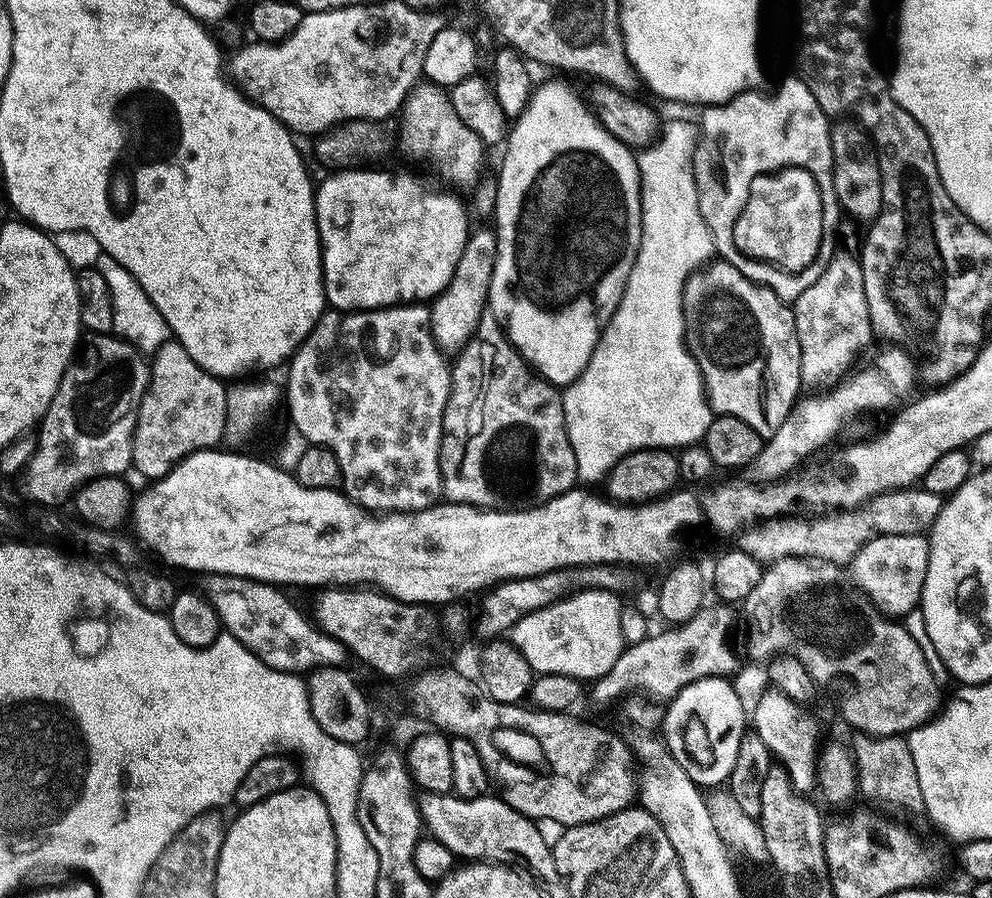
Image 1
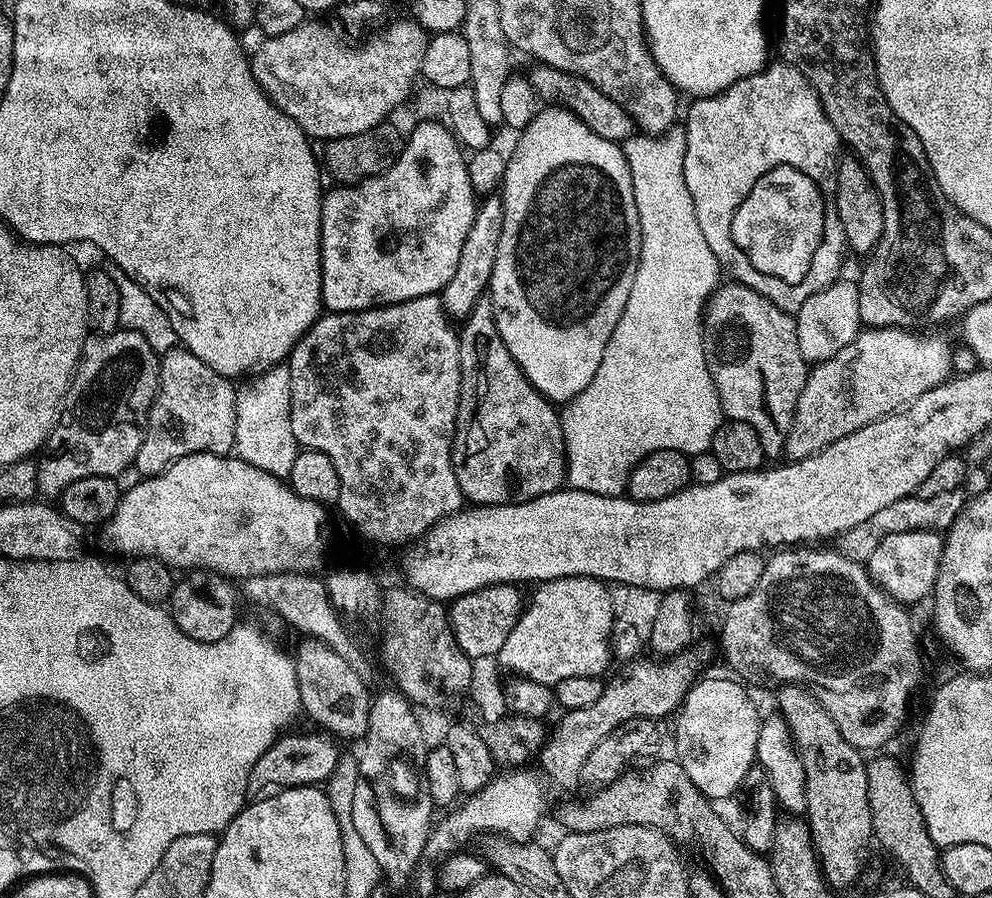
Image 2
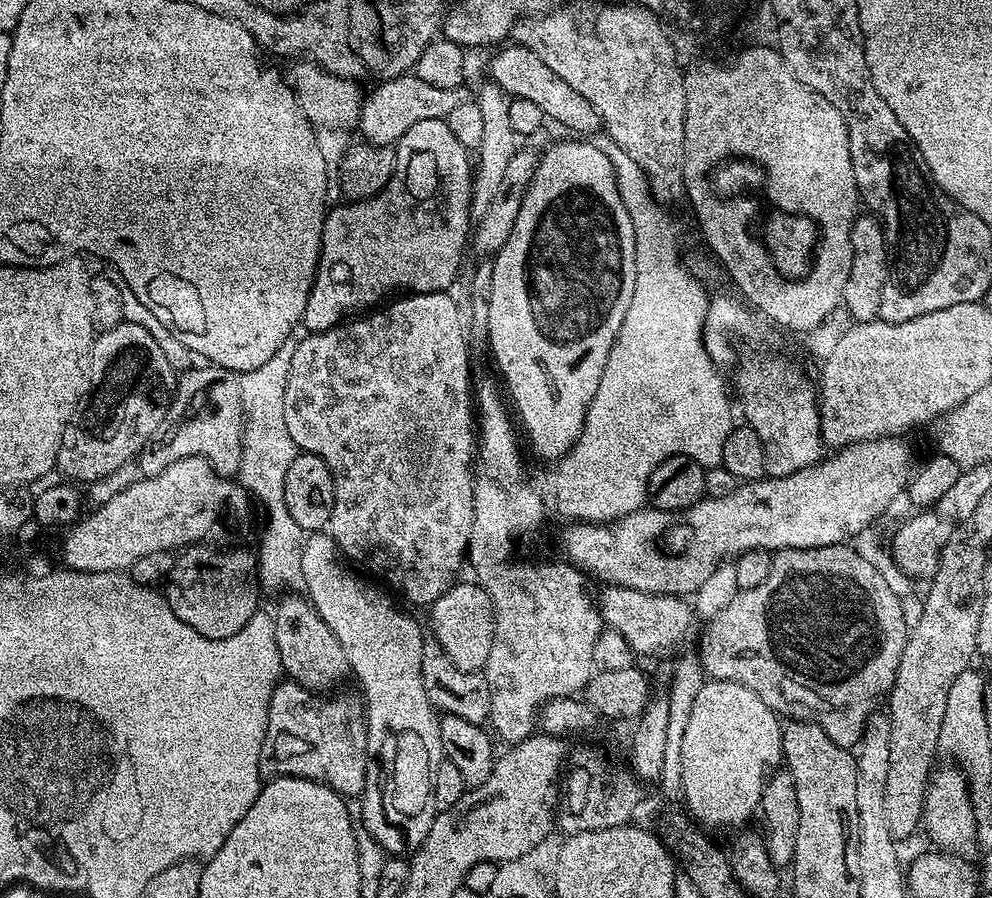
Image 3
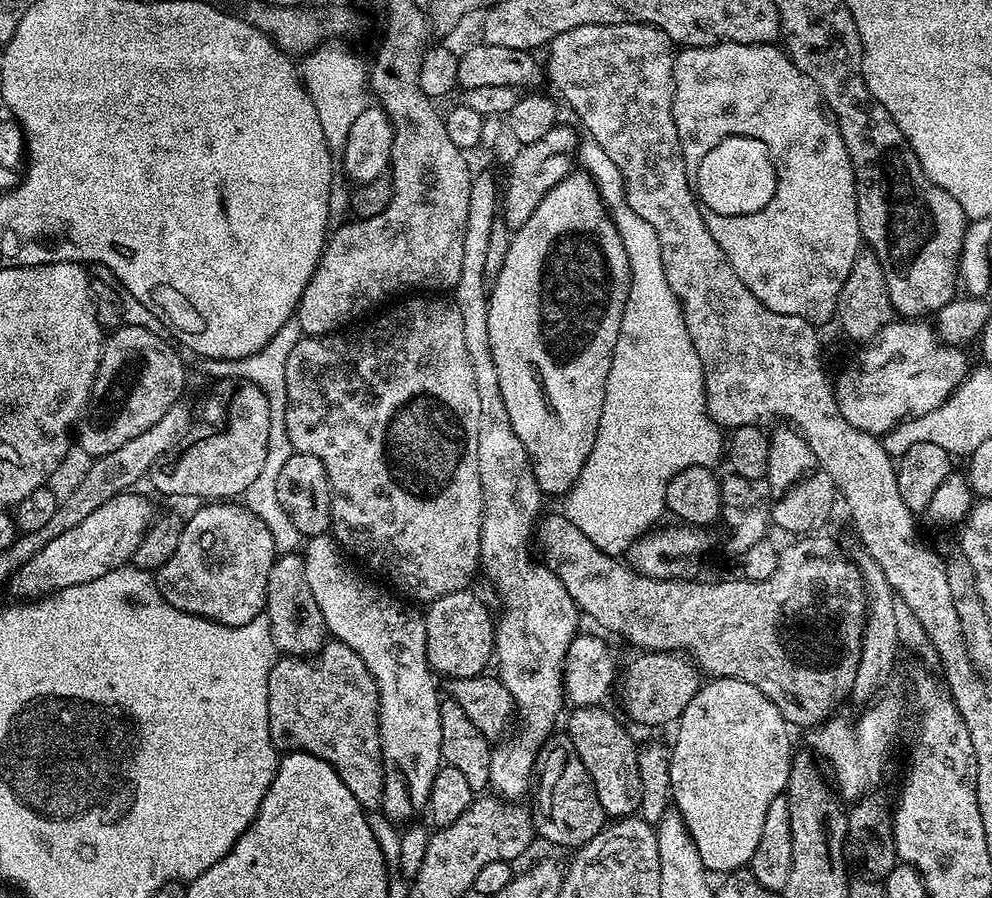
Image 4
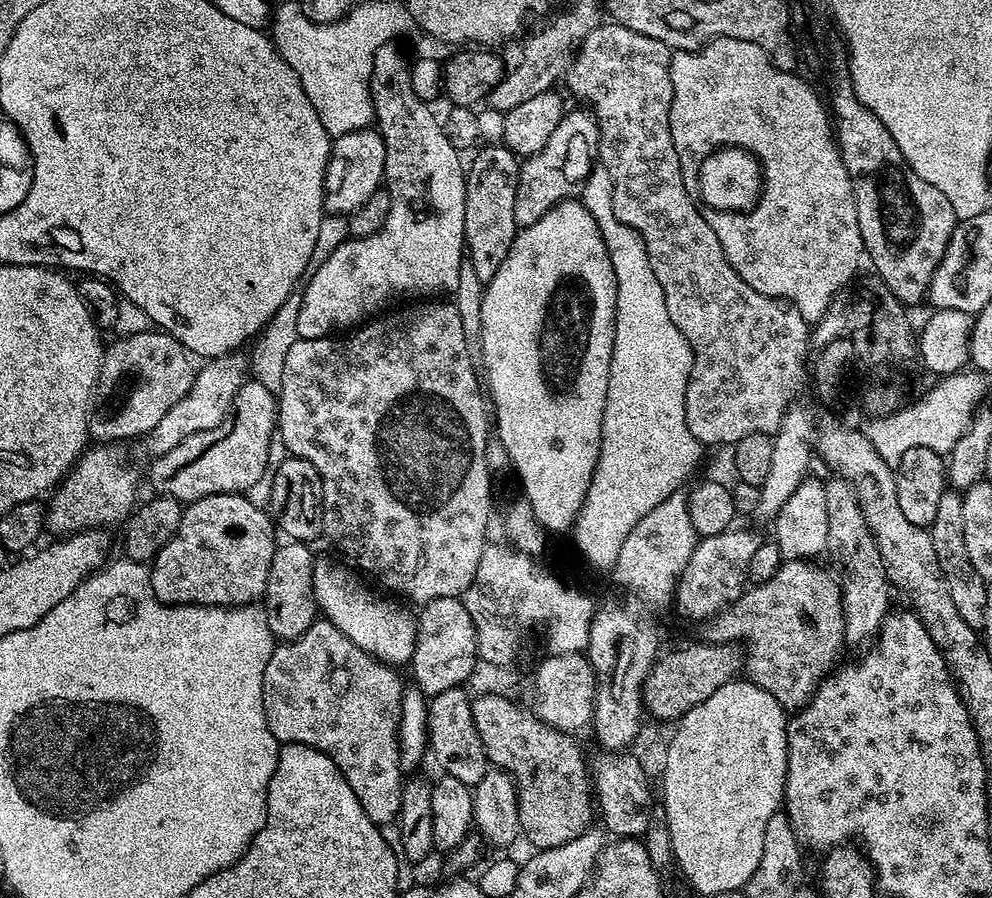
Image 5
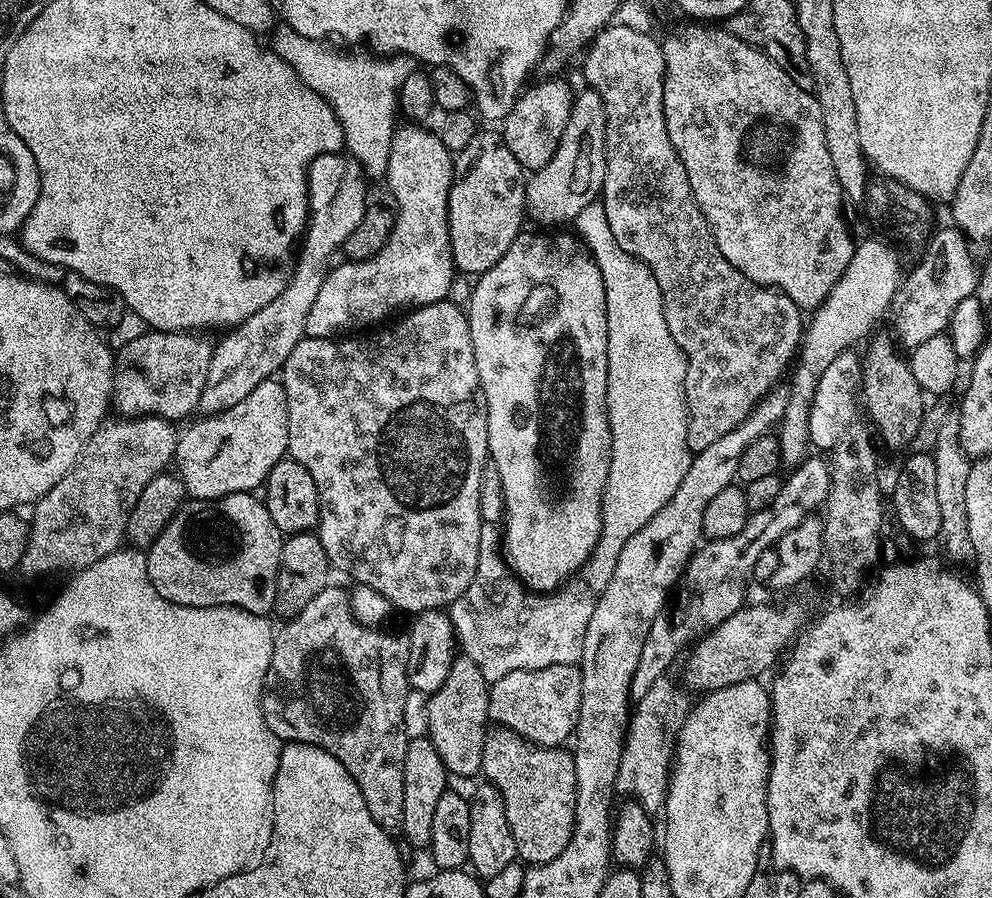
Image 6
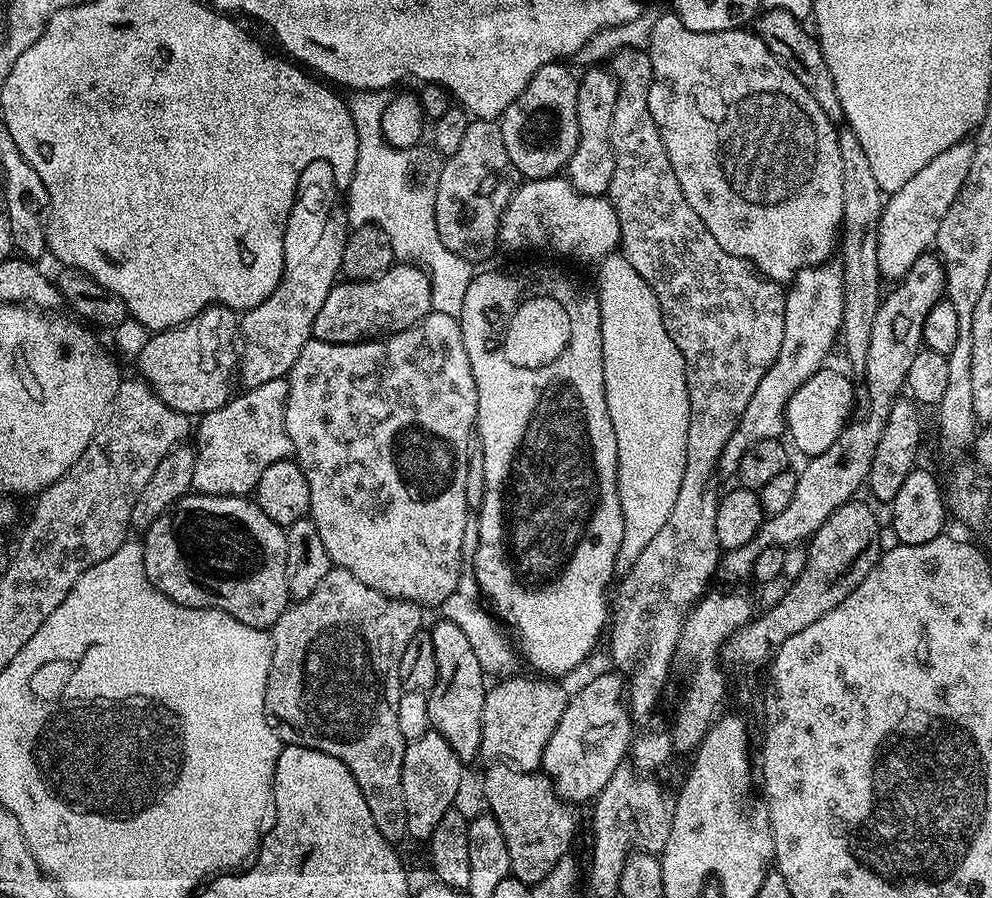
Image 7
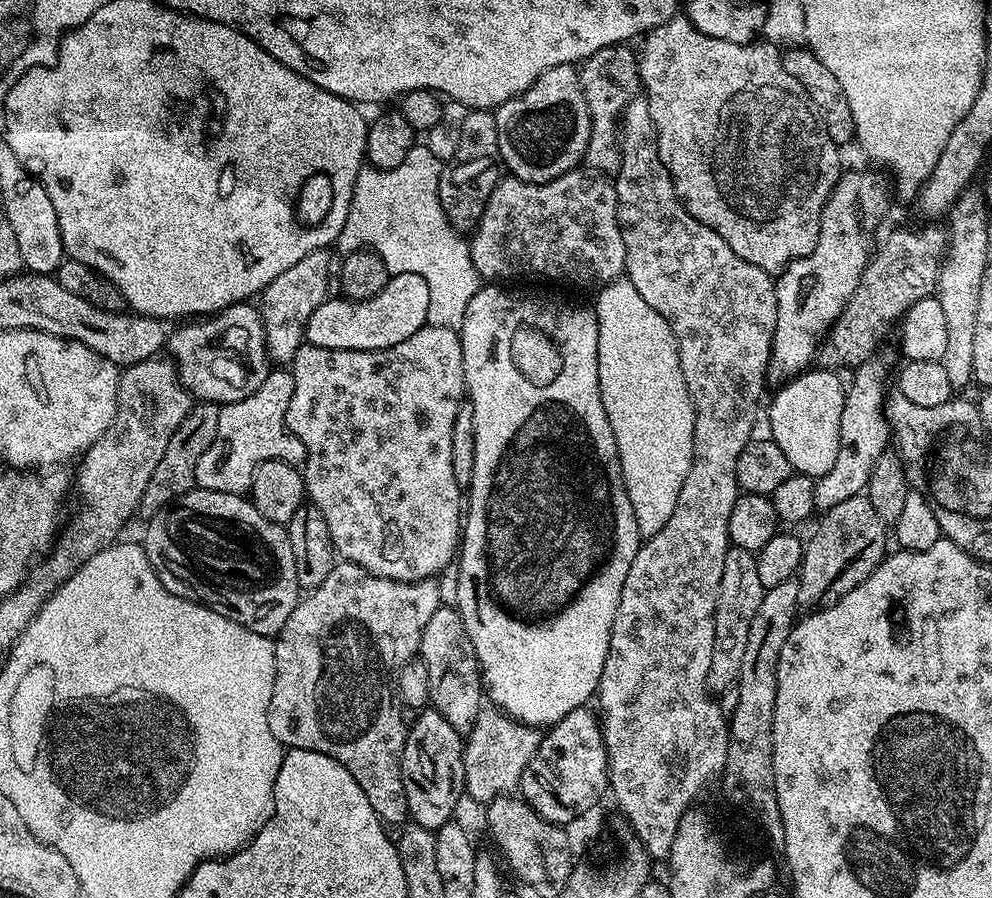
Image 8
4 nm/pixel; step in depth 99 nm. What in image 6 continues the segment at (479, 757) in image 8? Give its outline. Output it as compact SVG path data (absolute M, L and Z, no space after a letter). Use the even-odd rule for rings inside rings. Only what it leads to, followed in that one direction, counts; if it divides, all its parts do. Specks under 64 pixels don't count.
M550 665L538 670L514 670L490 684L488 714L499 727L517 732L532 744L554 748L576 730L582 702L582 678L577 665Z

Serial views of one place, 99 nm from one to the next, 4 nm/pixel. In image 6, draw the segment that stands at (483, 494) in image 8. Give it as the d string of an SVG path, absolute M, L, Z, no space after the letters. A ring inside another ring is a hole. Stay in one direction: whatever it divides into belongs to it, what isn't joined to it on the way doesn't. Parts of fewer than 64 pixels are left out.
M575 235L569 236L527 236L514 238L510 250L490 266L472 284L472 294L466 305L470 342L474 342L474 362L478 366L480 388L484 392L484 405L488 408L488 455L498 466L504 495L502 521L503 558L527 587L537 593L555 591L565 581L573 579L583 569L592 555L600 537L602 498L606 478L610 474L610 422L608 421L608 331L606 330L606 290L602 286L602 274L588 249Z

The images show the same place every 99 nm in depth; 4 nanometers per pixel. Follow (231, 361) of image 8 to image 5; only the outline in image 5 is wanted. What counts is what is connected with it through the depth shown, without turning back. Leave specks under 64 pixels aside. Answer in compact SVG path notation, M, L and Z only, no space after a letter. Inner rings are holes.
M153 330L133 336L121 336L113 341L112 345L107 345L104 361L100 364L100 379L94 393L99 403L95 405L94 415L88 422L89 437L100 444L129 442L135 436L147 436L150 430L154 430L154 426L158 426L158 421L165 416L166 410L170 410L170 406L175 406L177 402L182 402L182 398L186 398L197 374L197 369L192 368L193 357L188 349L183 348L167 332Z

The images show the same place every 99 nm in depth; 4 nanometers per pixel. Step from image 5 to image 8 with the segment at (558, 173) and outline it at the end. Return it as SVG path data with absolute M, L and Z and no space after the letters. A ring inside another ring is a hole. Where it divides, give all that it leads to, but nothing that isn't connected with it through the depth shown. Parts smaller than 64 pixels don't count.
M622 44L606 46L590 54L590 58L583 60L578 68L582 94L586 94L586 106L590 110L590 142L584 151L583 163L591 171L609 178L615 177L622 162L620 122L624 108L637 99L642 88L640 61L637 53L630 49Z

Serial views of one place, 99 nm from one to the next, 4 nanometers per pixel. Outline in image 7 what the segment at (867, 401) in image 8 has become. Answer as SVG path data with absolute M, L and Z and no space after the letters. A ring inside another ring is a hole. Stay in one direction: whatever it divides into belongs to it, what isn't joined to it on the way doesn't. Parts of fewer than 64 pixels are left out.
M931 251L924 252L893 288L896 289L889 296L887 293L881 299L871 327L869 354L862 383L862 388L868 391L868 420L853 419L837 438L834 450L811 457L807 461L808 465L799 469L798 487L794 490L790 506L786 506L782 514L767 517L756 537L746 542L746 546L738 546L738 550L727 550L721 555L718 576L728 583L725 585L736 586L739 580L749 579L754 558L758 558L762 550L774 547L787 549L807 541L819 530L822 522L826 522L826 518L838 510L838 506L848 503L859 493L856 492L859 488L865 487L870 474L870 462L874 462L874 450L878 450L890 406L905 387L910 374L910 362L914 362L922 350L926 314L930 314L936 303L946 296L944 266L940 257Z

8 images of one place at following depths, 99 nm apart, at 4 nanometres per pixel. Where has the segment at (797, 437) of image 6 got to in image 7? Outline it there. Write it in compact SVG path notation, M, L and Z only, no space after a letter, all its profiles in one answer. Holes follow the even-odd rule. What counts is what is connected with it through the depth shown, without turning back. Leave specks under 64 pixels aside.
M960 141L931 159L905 186L887 197L877 238L879 272L883 279L891 282L903 279L917 258L933 247L942 218L950 210L970 172L972 158L973 143Z

